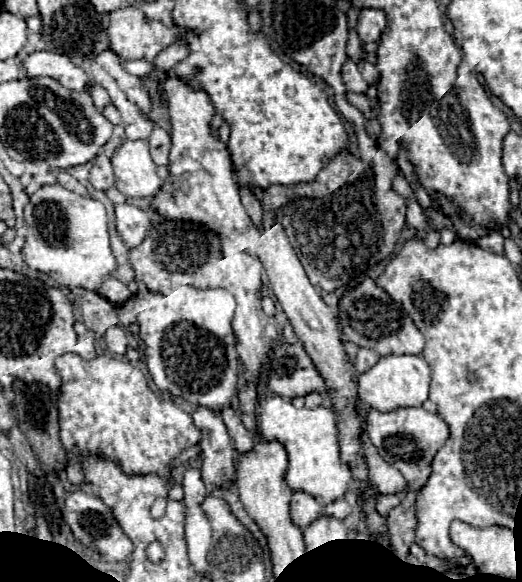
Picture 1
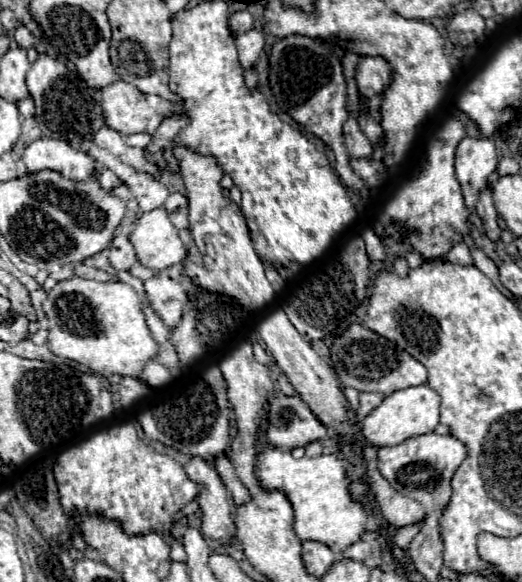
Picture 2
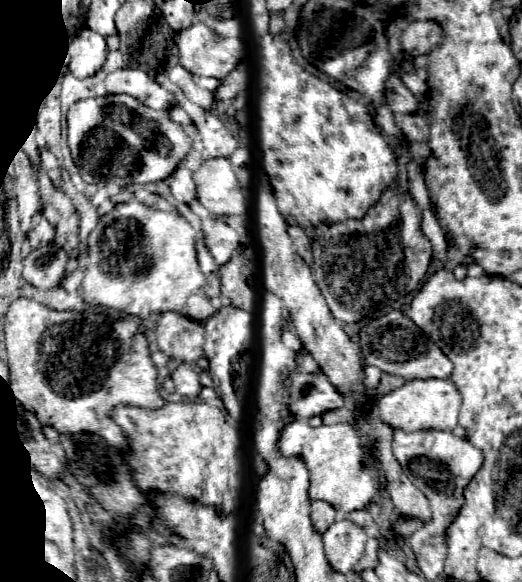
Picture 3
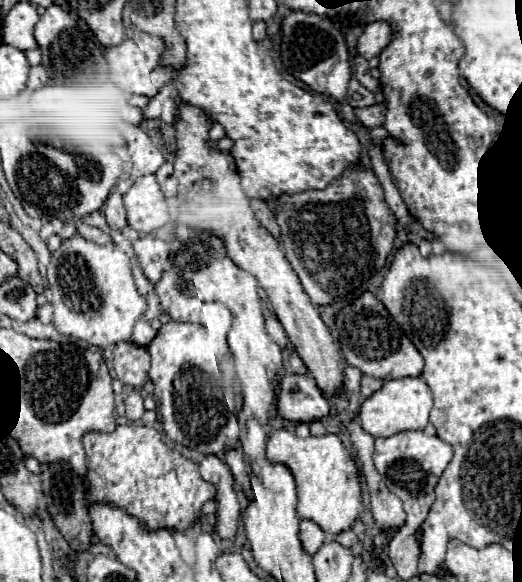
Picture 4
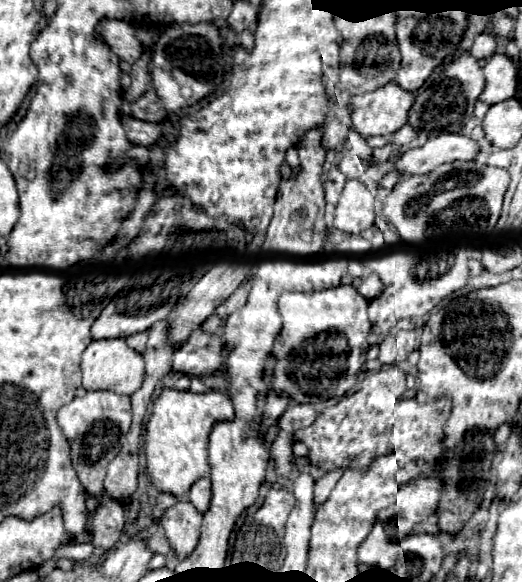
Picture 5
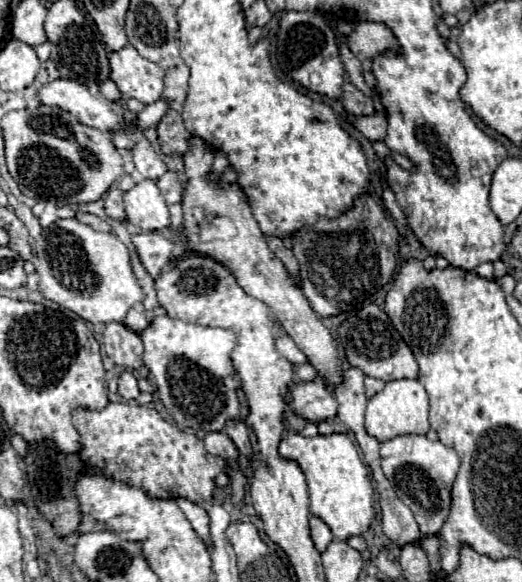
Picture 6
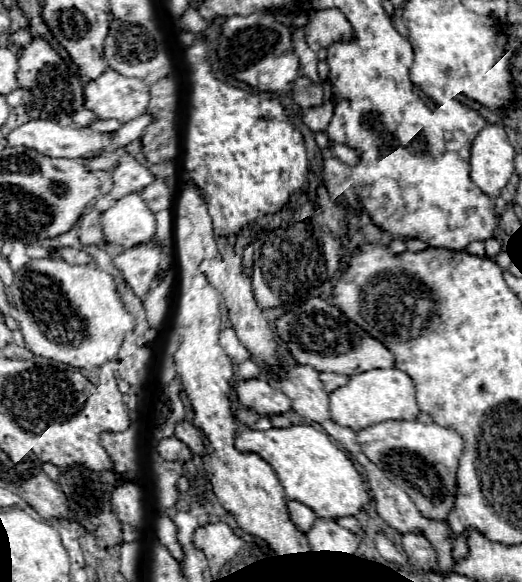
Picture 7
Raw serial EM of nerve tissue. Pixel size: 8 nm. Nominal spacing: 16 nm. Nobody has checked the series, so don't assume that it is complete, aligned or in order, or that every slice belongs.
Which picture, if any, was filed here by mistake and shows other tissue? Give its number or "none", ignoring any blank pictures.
none

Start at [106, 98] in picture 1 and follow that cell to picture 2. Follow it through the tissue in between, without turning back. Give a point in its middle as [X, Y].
[109, 181]

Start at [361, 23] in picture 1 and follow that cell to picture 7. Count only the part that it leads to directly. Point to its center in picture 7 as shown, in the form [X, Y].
[327, 26]

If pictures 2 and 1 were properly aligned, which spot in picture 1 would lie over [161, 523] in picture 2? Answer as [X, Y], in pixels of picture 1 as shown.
[163, 463]

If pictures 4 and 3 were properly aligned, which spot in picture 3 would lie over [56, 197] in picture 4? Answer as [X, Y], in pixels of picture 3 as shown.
[118, 165]

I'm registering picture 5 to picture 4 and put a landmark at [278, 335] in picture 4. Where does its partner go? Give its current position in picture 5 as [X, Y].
[235, 302]

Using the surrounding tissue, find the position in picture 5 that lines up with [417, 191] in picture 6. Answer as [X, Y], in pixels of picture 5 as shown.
[105, 196]

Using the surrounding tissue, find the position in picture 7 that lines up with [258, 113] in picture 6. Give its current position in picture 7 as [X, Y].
[200, 115]

